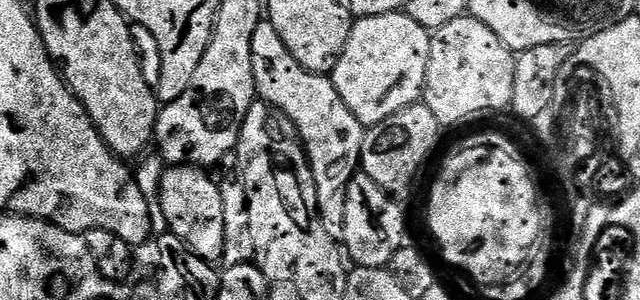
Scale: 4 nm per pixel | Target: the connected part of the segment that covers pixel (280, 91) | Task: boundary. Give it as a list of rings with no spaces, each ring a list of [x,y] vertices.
[[[261,21],[258,29],[254,29],[254,41],[250,41],[250,57],[257,96],[268,106],[277,107],[296,128],[299,142],[304,142],[302,150],[308,157],[308,168],[314,177],[318,218],[323,221],[326,233],[330,233],[332,239],[343,240],[346,221],[346,189],[352,178],[360,171],[360,154],[366,128],[360,124],[358,117],[354,117],[354,113],[350,113],[350,109],[346,109],[346,101],[338,97],[338,89],[334,89],[329,76],[310,73],[302,69],[298,61],[294,61],[290,49],[282,45],[282,37],[278,37],[278,29],[274,29],[272,23]]]

